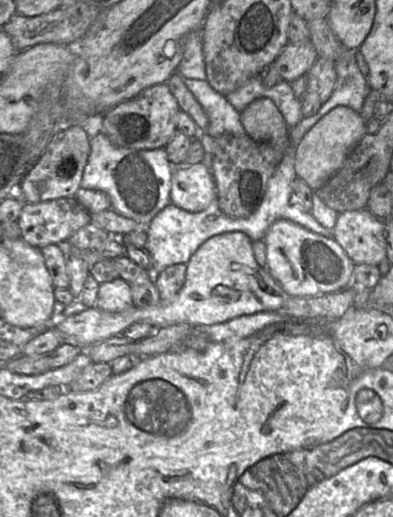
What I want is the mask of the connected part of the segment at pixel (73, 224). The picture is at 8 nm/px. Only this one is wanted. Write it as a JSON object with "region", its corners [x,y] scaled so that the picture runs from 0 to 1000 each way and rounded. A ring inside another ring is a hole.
{"region":[[[191,381],[137,385],[94,395],[64,393],[43,424],[53,445],[53,462],[99,482],[125,474],[165,470],[196,445],[232,427],[219,408]]]}

